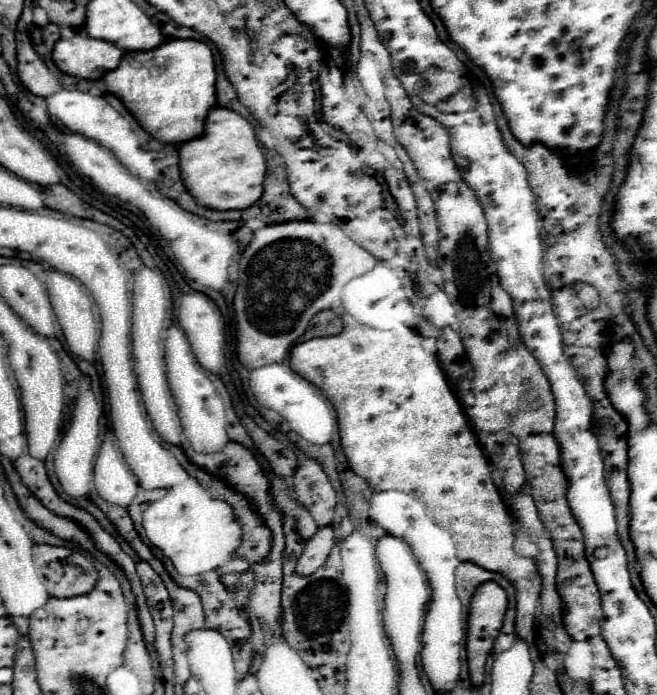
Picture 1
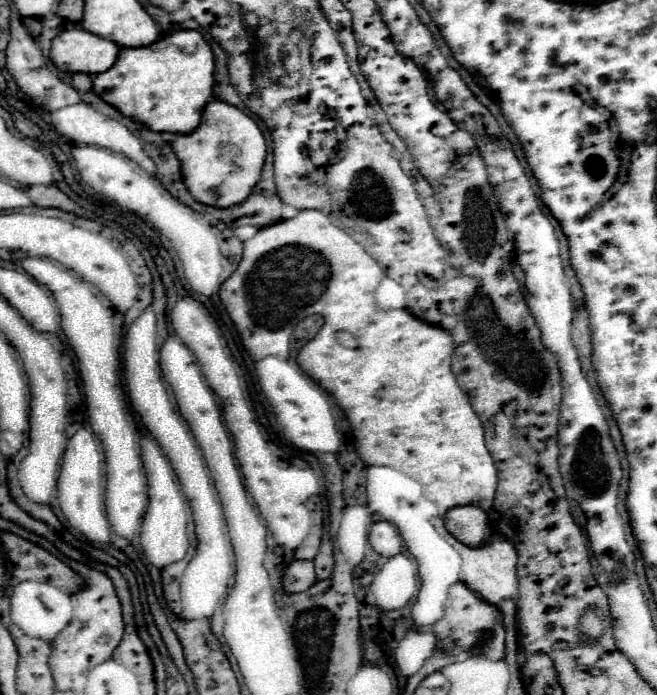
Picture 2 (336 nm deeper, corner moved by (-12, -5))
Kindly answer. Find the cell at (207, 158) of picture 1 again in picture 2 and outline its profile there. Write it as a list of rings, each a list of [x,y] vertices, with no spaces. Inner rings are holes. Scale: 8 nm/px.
[[[212,100],[202,112],[202,122],[192,134],[176,134],[172,148],[180,160],[182,178],[196,202],[216,208],[242,204],[260,180],[266,142],[256,122],[232,104]]]

